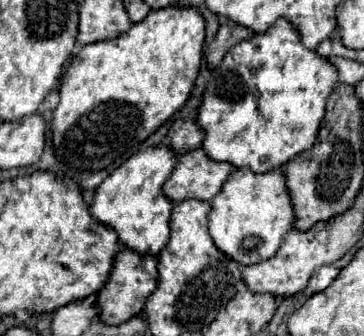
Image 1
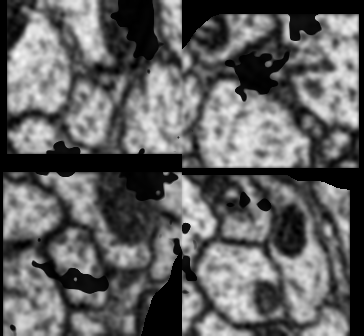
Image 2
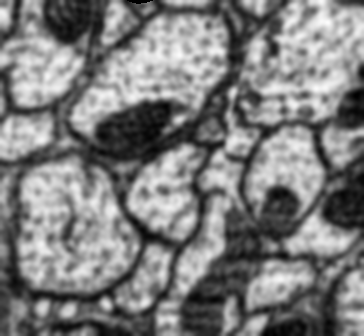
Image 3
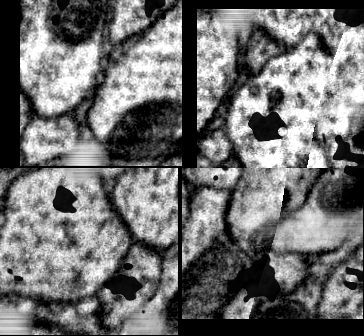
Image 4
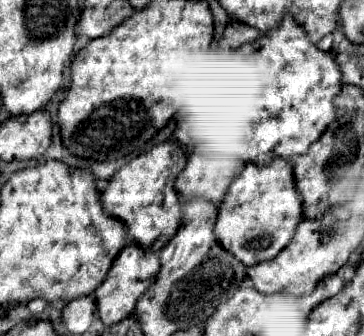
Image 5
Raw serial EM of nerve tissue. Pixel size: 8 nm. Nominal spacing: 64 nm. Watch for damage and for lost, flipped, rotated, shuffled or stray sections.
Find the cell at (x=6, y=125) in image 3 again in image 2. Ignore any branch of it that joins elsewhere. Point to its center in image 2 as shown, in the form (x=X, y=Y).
(x=87, y=120)

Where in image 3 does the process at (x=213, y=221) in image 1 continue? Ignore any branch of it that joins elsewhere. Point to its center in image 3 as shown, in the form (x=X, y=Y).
(x=285, y=177)

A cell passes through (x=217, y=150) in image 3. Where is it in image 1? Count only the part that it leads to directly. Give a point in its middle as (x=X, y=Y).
(x=198, y=177)

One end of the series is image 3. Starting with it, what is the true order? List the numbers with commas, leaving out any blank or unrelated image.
3, 4, 2, 5, 1

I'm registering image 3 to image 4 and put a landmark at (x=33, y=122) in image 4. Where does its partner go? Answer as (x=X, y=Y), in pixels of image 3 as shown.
(x=2, y=123)

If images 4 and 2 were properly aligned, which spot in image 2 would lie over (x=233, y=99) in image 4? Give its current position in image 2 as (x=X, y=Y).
(x=301, y=99)

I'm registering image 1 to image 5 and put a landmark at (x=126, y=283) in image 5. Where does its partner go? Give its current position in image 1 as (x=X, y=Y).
(x=135, y=279)

